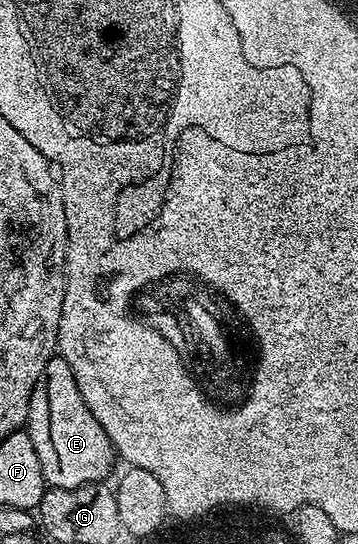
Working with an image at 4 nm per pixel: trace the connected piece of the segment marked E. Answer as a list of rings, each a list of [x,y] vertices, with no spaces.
[[[55,357],[48,361],[48,365],[44,365],[44,373],[40,381],[36,381],[30,398],[30,412],[26,418],[26,427],[32,437],[32,445],[36,445],[36,457],[40,457],[40,469],[50,487],[72,489],[85,483],[109,480],[110,470],[113,469],[114,463],[116,464],[114,446],[108,433],[104,433],[104,425],[100,425],[100,421],[92,417],[88,405],[84,405],[84,397],[80,397],[76,377],[72,377],[72,369],[68,361]]]

